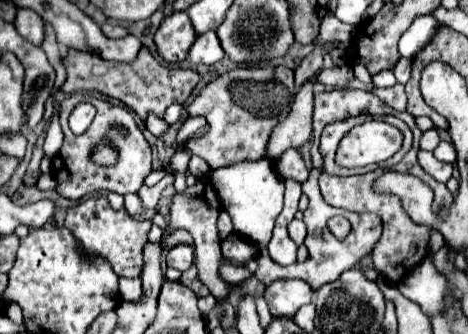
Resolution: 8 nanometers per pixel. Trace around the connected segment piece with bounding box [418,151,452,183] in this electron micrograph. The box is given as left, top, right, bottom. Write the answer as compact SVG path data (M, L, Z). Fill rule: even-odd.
M418 151L418 163L440 183L446 183L452 177L452 165L438 161L430 151Z

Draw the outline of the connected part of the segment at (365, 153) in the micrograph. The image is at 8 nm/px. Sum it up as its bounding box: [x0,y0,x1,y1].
[336,119,402,167]

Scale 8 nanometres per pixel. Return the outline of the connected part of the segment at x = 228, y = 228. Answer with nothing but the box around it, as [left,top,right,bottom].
[218,211,234,239]

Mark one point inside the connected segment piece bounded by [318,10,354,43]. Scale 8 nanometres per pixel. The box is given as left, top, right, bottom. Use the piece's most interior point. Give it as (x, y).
(332, 28)

